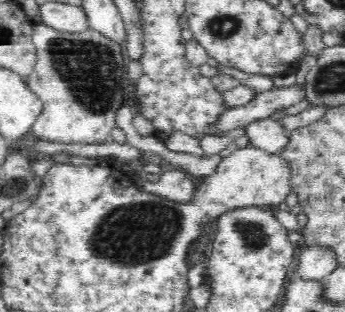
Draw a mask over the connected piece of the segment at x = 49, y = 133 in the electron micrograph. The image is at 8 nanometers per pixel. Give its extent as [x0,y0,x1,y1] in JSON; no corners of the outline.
[23,23,124,142]

